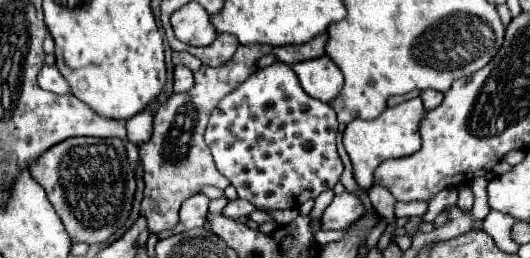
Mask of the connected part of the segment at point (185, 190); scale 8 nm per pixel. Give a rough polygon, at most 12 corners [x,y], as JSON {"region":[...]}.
{"region":[[265,44],[201,66],[173,94],[139,146],[141,216],[173,230],[181,202],[225,190],[203,140],[217,102],[237,90]]}

